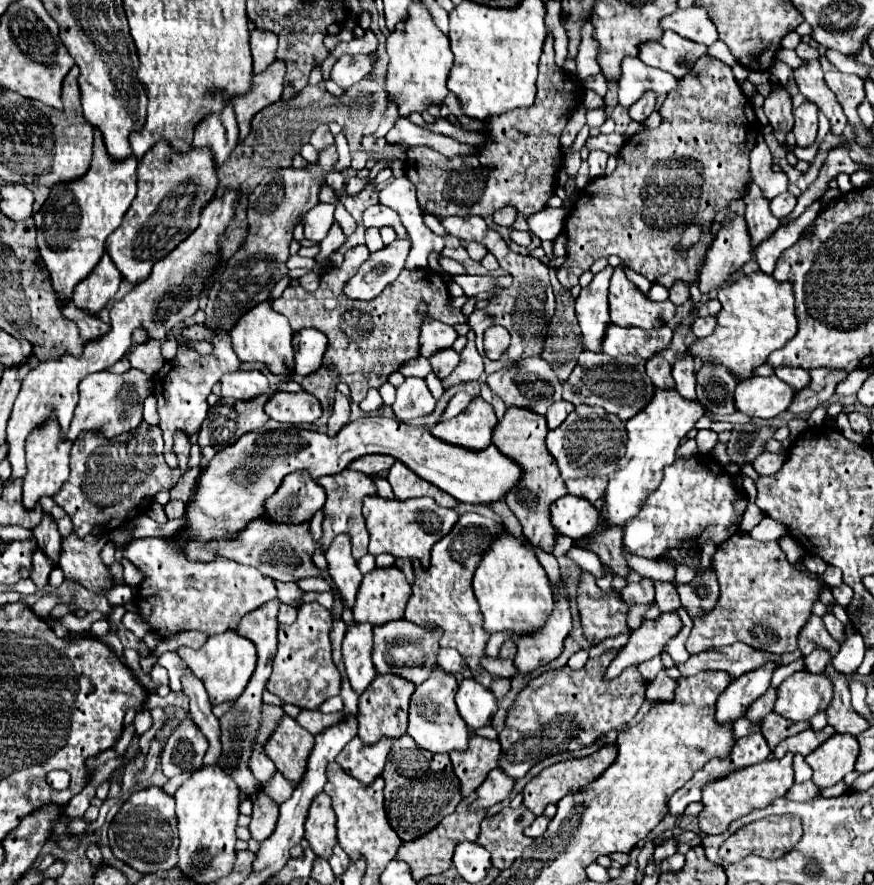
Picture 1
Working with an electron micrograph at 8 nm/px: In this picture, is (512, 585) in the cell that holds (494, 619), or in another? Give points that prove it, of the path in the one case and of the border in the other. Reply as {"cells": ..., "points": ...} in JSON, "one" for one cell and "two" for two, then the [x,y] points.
{"cells":"one","points":[[501,602]]}

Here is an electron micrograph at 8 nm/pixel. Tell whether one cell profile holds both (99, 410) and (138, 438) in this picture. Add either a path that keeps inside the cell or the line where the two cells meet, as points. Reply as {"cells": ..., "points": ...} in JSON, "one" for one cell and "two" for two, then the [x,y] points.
{"cells":"two","points":[[72,442],[75,442],[82,432],[99,432],[102,436],[111,440],[118,437],[118,434],[136,429],[144,420]]}

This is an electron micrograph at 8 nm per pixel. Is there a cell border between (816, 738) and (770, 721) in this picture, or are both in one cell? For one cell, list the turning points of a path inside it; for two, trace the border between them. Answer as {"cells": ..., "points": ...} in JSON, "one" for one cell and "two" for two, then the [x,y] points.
{"cells":"two","points":[[774,751],[775,747],[781,741],[787,740],[787,737],[792,737],[793,735],[802,733],[803,731],[806,731],[807,729],[811,728]]}

